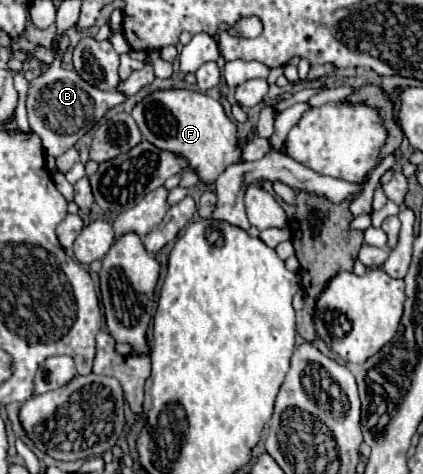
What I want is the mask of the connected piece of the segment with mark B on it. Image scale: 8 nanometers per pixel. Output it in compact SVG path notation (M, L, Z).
M51 64L41 76L29 82L27 118L31 130L41 138L45 152L51 156L59 156L69 150L83 134L87 134L109 108L123 102L127 102L127 96L123 92L103 92L95 86L89 86L75 70Z

